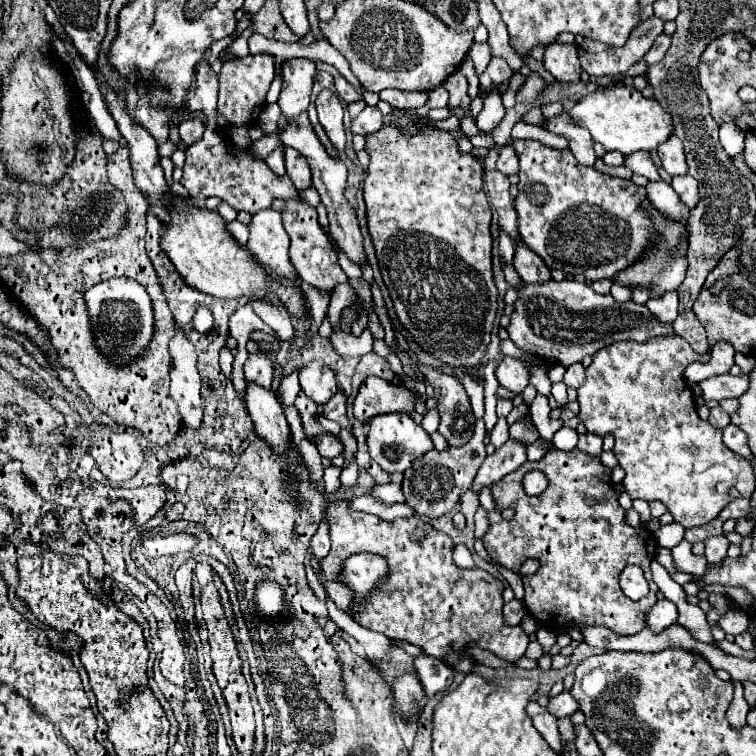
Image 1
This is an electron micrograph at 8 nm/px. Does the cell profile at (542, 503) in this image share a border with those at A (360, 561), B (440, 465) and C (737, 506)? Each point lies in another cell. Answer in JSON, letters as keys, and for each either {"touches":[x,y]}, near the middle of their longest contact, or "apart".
{"A":"apart","B":"apart","C":"apart"}

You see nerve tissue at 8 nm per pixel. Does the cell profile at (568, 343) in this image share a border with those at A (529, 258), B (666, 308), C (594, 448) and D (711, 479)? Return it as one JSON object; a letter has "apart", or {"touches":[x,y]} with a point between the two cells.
{"A":{"touches":[536,282]},"B":{"touches":[655,316]},"C":"apart","D":{"touches":[632,340]}}

